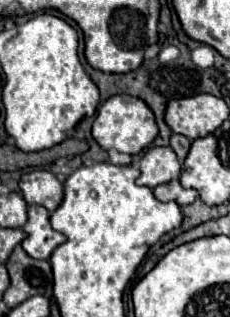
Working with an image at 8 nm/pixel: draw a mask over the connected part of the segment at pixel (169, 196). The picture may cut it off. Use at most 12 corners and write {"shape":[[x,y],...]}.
{"shape":[[179,180],[157,186],[153,194],[161,202],[187,206],[197,192],[183,188]]}

